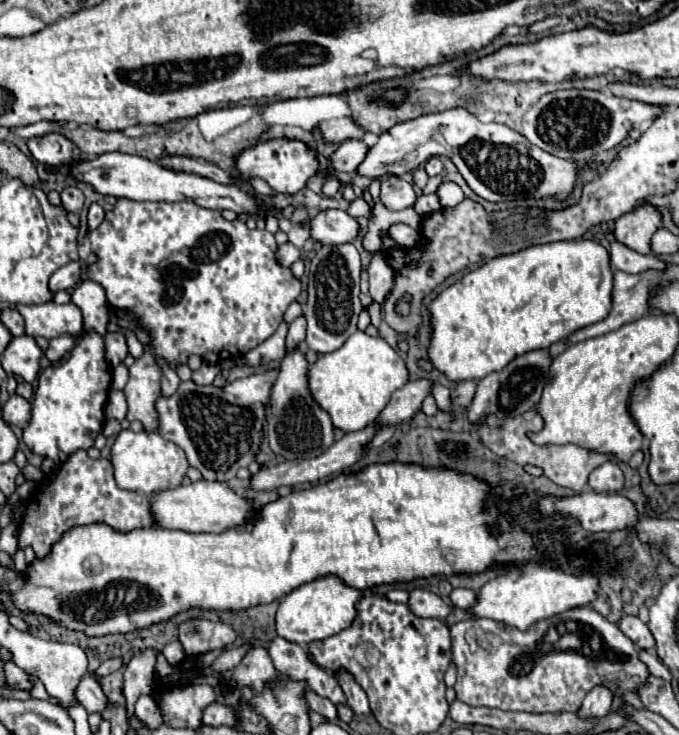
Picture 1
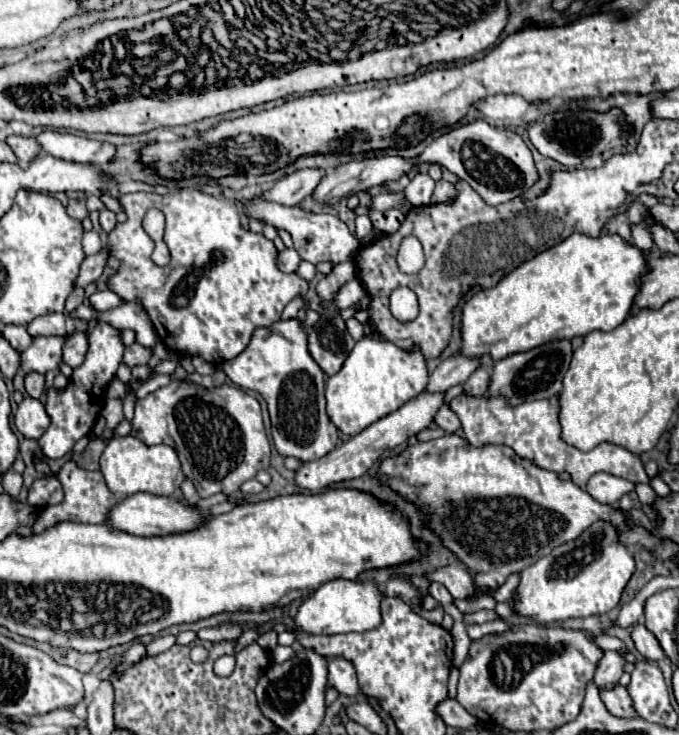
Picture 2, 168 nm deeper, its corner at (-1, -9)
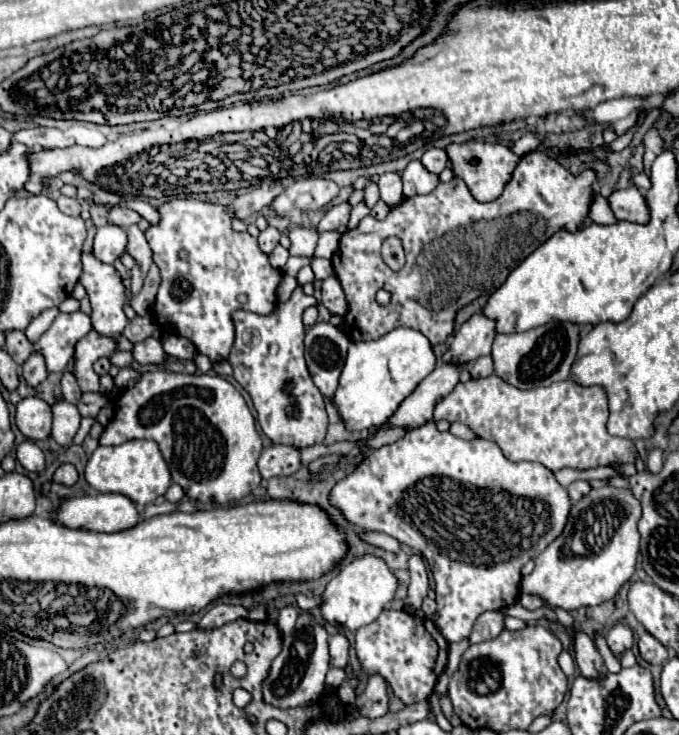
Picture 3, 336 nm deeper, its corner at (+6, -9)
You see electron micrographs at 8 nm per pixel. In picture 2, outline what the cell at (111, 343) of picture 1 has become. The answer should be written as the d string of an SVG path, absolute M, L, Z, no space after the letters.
M133 343L131 347L127 347L127 349L125 349L125 353L123 353L123 363L125 363L127 367L147 365L149 357L151 357L151 351L149 351L149 349L141 347L139 343Z

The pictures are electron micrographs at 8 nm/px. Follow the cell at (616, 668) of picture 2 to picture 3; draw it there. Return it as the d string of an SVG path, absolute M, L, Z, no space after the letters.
M618 623L618 625L614 625L610 631L608 631L608 645L610 645L610 649L612 649L612 653L616 655L616 657L620 657L620 653L624 651L624 649L630 649L632 645L634 645L634 631L628 627L628 625L622 625L622 623Z

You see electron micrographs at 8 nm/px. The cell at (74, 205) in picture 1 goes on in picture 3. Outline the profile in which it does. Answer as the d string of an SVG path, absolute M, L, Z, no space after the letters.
M60 195L60 197L58 197L58 207L60 207L60 211L66 213L66 215L72 215L72 217L78 217L78 215L80 215L80 203L78 203L76 199L72 199L72 197Z

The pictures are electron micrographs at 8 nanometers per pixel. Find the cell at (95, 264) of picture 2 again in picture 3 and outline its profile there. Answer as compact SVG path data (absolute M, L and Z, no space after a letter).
M108 223L98 229L94 237L94 255L104 263L114 263L128 245L128 235L122 227L116 227L114 223Z

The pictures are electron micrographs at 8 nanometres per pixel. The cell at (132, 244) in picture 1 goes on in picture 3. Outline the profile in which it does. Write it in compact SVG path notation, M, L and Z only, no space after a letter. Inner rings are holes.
M176 197L158 207L162 221L158 227L150 227L146 231L146 239L154 253L154 263L160 267L162 283L156 295L154 313L158 315L158 323L168 331L190 339L198 353L206 355L212 363L224 361L234 343L234 323L232 313L236 309L246 309L258 315L268 315L276 307L276 287L282 279L280 271L276 271L268 263L268 255L260 251L258 241L244 233L232 231L232 213L224 205L214 205L190 197ZM180 251L186 253L186 259L180 259ZM246 295L246 303L240 303L238 297Z

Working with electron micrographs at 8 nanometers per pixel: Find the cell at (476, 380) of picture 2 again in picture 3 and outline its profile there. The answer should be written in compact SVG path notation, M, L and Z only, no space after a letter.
M490 355L480 357L480 359L476 359L476 363L470 365L472 379L482 379L482 377L488 377L492 373L494 373L494 363L492 363L492 357Z

